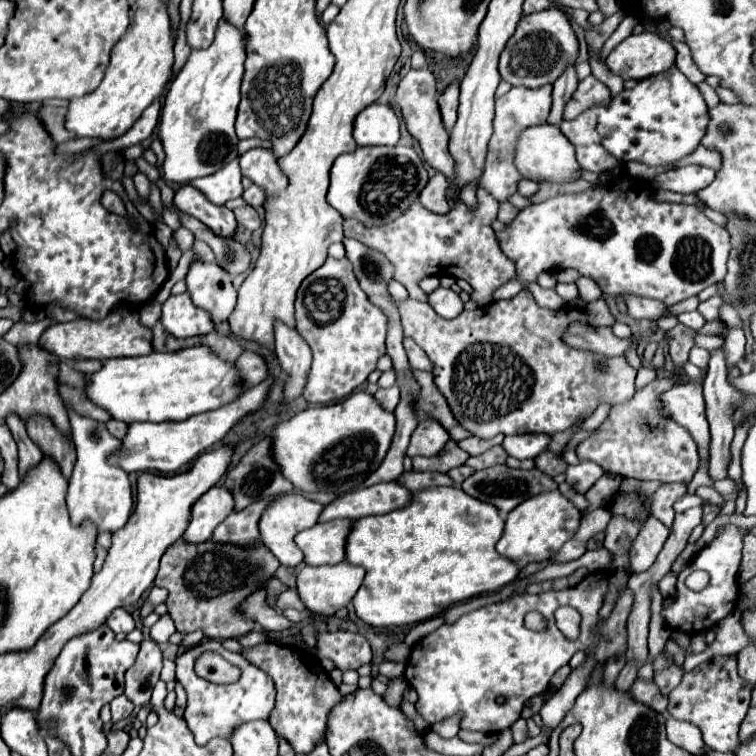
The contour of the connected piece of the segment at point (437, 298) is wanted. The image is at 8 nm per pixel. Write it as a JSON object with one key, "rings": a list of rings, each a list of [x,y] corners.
{"rings":[[[438,287],[434,289],[430,295],[428,295],[428,303],[434,311],[438,311],[444,319],[454,319],[462,313],[464,309],[464,303],[462,299],[452,291],[452,289],[444,289],[444,287]]]}

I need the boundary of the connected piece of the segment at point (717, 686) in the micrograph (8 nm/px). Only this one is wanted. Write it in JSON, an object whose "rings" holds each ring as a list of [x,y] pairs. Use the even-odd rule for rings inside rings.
{"rings":[[[720,655],[684,675],[682,683],[668,695],[668,713],[700,727],[704,743],[714,751],[736,751],[740,747],[738,729],[750,709],[750,691],[752,685],[738,675],[736,655]]]}

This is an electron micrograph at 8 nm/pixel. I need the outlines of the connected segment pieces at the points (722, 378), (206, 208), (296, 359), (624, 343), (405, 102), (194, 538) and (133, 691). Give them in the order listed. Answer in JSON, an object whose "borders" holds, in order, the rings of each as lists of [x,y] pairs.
{"borders":[[[[716,349],[712,351],[708,375],[703,383],[703,395],[706,399],[706,416],[709,423],[710,441],[710,479],[720,481],[728,477],[728,465],[730,465],[730,445],[734,437],[734,423],[732,423],[732,411],[743,401],[741,393],[728,381],[728,371],[724,363],[724,351]]],[[[182,185],[176,195],[174,195],[174,205],[196,217],[198,221],[202,221],[206,227],[210,227],[218,237],[234,237],[236,233],[236,217],[230,209],[220,207],[210,203],[198,189],[190,187],[190,185]]],[[[276,321],[274,337],[276,337],[276,355],[280,359],[282,369],[288,373],[284,397],[286,401],[290,401],[304,391],[304,381],[308,379],[312,363],[312,351],[308,343],[304,343],[302,335],[298,335],[296,327],[288,327],[286,323]]],[[[570,323],[562,339],[572,347],[588,349],[592,353],[600,353],[608,357],[624,355],[624,351],[632,345],[628,339],[618,339],[610,327],[592,327],[586,323]]],[[[422,67],[422,69],[410,69],[396,91],[396,103],[400,107],[402,119],[406,123],[406,129],[410,131],[412,137],[418,139],[424,159],[430,167],[434,167],[438,173],[446,175],[448,179],[448,187],[452,187],[452,155],[448,151],[448,131],[444,129],[442,117],[440,117],[440,109],[438,109],[438,101],[436,101],[436,81],[434,75],[430,73],[430,69]]],[[[226,487],[208,489],[192,507],[190,523],[182,535],[186,543],[204,543],[212,531],[234,511],[234,499]]],[[[148,639],[140,643],[140,653],[136,663],[126,671],[126,697],[136,705],[142,707],[150,701],[152,689],[160,679],[162,669],[162,651],[160,647]]]]}

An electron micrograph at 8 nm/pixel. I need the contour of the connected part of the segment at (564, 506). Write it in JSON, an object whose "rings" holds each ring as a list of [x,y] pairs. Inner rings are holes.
{"rings":[[[548,491],[534,495],[532,499],[520,503],[520,507],[512,509],[506,519],[506,529],[500,541],[496,543],[496,551],[514,561],[514,563],[540,563],[554,557],[554,553],[576,535],[580,527],[582,513],[572,507],[568,499],[560,495],[560,491]]]}

